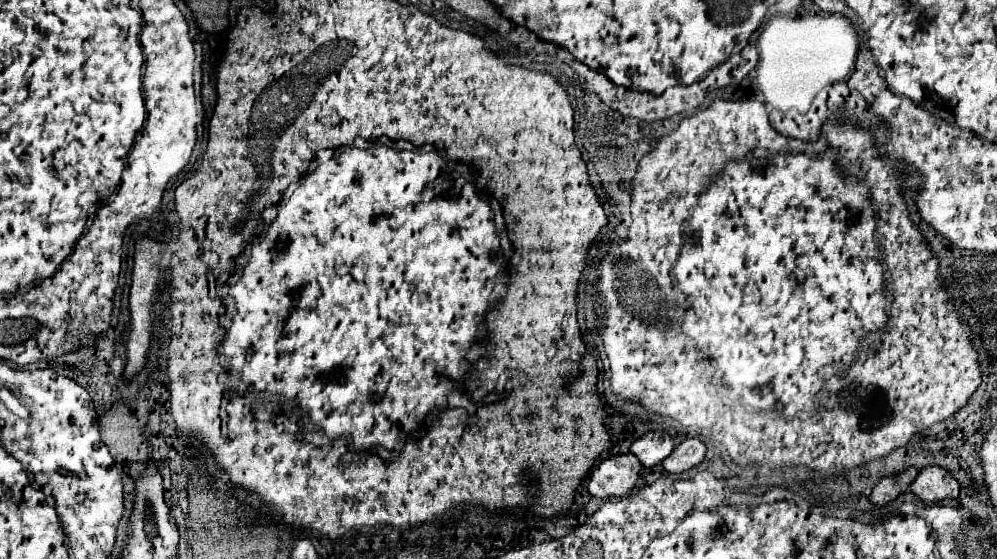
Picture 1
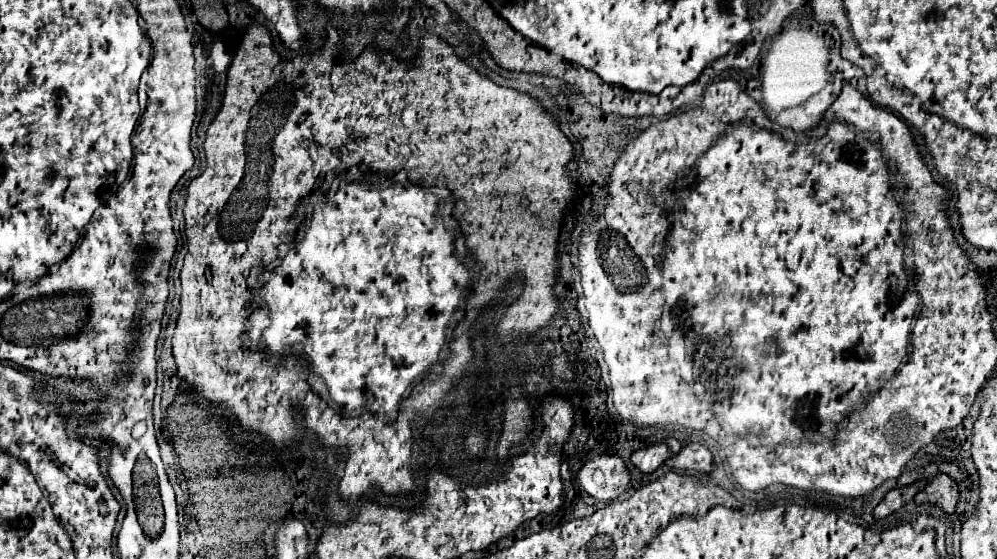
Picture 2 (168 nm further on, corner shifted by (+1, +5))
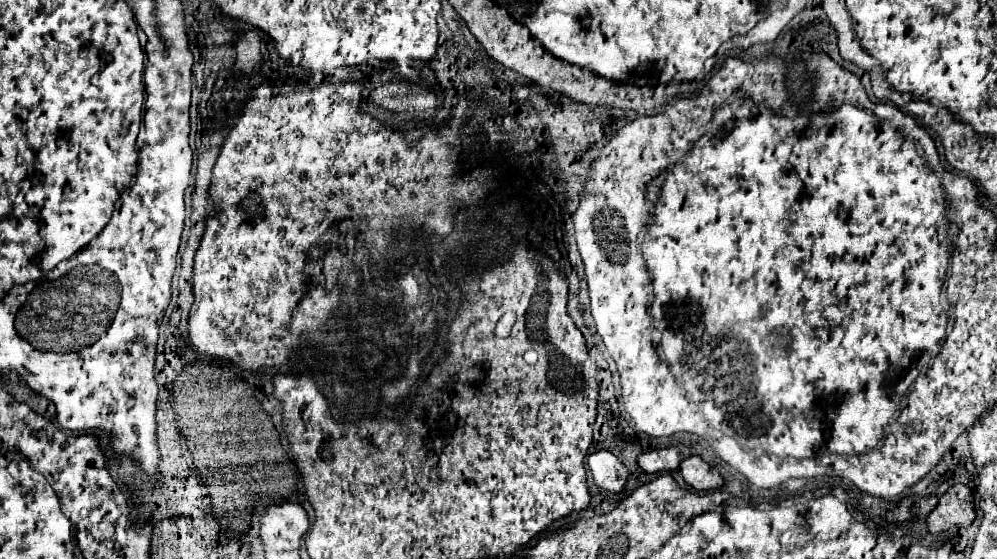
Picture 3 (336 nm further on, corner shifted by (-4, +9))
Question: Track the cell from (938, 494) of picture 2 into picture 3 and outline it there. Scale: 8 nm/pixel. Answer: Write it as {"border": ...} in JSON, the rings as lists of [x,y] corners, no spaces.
{"border":[[[953,485],[941,499],[939,505],[927,515],[929,533],[937,535],[953,525],[969,527],[975,521],[975,507],[971,491],[965,485]]]}

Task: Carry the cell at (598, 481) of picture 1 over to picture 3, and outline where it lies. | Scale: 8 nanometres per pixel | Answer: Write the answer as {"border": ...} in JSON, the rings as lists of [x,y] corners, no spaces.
{"border":[[[609,451],[591,453],[587,463],[589,463],[589,469],[595,477],[595,483],[601,489],[607,489],[607,491],[621,491],[623,489],[623,485],[627,481],[627,469],[613,453],[609,453]]]}

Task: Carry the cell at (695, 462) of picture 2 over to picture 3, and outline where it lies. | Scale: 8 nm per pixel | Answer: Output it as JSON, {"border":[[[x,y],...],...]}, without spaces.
{"border":[[[693,455],[681,463],[681,475],[687,485],[697,491],[719,489],[723,485],[723,477],[711,465],[707,465],[699,455]]]}

